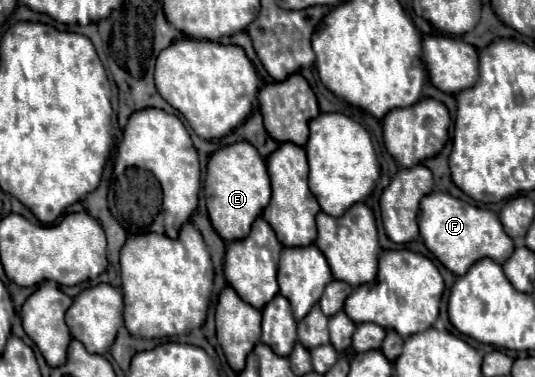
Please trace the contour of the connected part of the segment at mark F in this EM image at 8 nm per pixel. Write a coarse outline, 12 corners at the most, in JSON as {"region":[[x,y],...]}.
{"region":[[442,191],[420,201],[426,247],[454,275],[514,241],[496,213]]}

